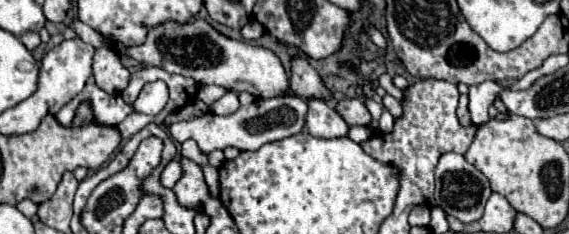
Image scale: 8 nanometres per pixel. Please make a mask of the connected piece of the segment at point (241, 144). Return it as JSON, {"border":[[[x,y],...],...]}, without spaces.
{"border":[[[242,92],[238,112],[230,116],[216,116],[208,112],[194,120],[176,122],[170,126],[170,134],[178,142],[184,142],[188,138],[196,140],[198,148],[204,154],[210,154],[212,150],[224,150],[228,146],[234,146],[238,150],[258,150],[266,142],[276,142],[276,140],[302,132],[304,122],[306,122],[306,112],[308,112],[308,104],[302,98],[292,96],[292,94],[282,94],[276,98],[264,100],[264,98],[254,98],[252,94]]]}

